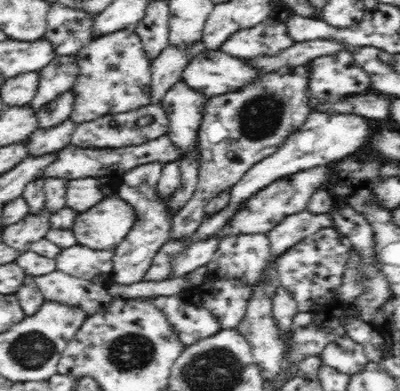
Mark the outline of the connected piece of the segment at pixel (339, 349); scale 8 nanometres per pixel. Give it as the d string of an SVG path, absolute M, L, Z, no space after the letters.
M349 336L333 339L319 356L324 365L328 365L352 375L370 366L364 354L362 344L354 342Z

